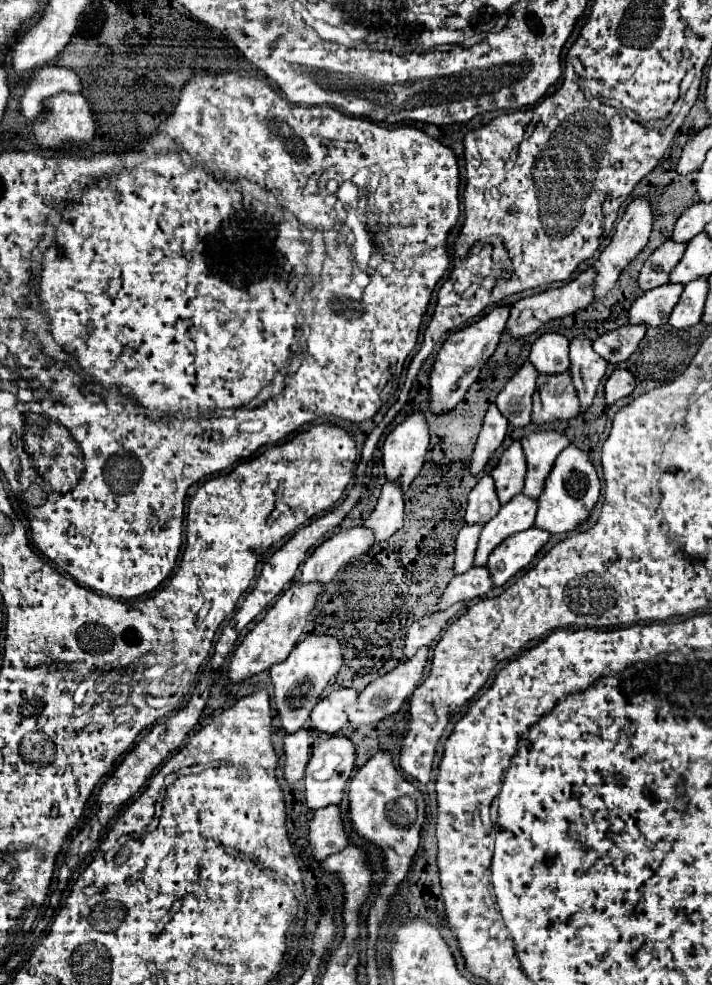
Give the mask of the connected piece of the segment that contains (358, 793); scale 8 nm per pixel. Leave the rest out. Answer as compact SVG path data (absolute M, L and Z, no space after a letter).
M378 753L362 765L350 781L348 791L348 817L352 829L366 841L380 847L384 857L384 895L394 891L396 885L406 877L412 855L418 849L420 829L424 823L424 797L408 783L402 773L394 767L388 753Z

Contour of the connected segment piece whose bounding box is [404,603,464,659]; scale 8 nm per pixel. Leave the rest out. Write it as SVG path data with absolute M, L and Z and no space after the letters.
M456 603L452 607L448 607L446 611L440 613L432 613L426 615L424 619L418 619L410 625L408 635L406 635L406 643L404 643L404 657L410 659L414 657L414 653L420 647L428 647L440 633L442 629L458 615L458 611L464 607L464 603Z

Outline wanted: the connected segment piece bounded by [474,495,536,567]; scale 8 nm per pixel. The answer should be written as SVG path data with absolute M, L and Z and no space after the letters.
M518 495L518 499L512 499L506 503L490 523L482 529L480 541L478 541L478 551L474 559L474 567L486 565L490 553L510 535L526 531L534 525L536 517L536 503L534 499L526 499L526 495Z

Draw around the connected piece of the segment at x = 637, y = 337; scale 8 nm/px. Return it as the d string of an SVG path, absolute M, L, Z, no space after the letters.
M624 325L620 329L616 329L616 331L604 333L600 339L594 341L592 347L608 363L620 365L620 363L626 363L630 359L630 355L638 349L644 335L646 335L644 327Z

